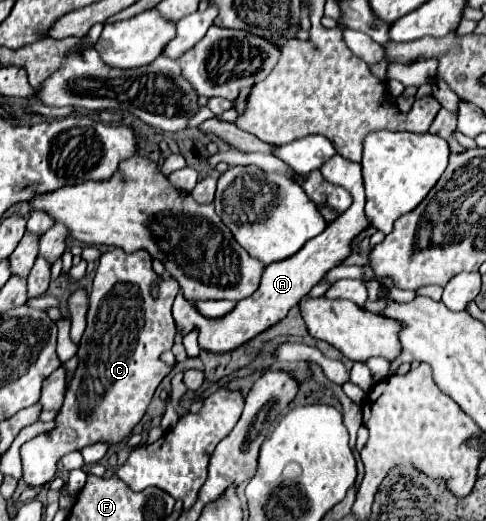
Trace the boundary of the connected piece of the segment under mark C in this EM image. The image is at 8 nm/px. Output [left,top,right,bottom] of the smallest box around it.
[20,249,180,487]

